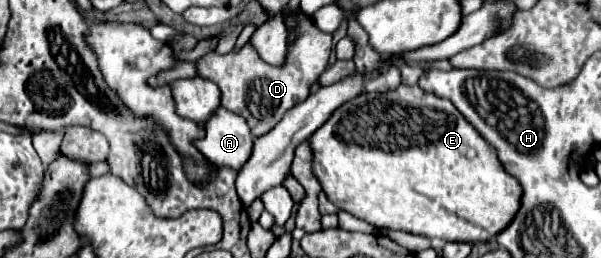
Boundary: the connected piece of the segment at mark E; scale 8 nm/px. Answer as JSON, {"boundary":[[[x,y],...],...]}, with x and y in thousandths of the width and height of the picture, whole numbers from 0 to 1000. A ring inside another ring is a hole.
{"boundary":[[[666,326],[662,349],[642,357],[642,364],[622,364],[622,357],[606,357],[586,388],[579,388],[576,403],[569,403],[566,419],[556,426],[556,442],[516,527],[512,543],[519,597],[522,597],[522,628],[519,628],[519,659],[522,682],[529,690],[536,736],[542,744],[546,775],[572,814],[589,829],[599,853],[609,853],[612,868],[626,876],[626,884],[652,884],[652,891],[672,891],[682,907],[699,907],[709,922],[732,922],[732,930],[752,930],[752,938],[785,938],[785,930],[815,930],[829,907],[829,891],[839,891],[849,868],[849,845],[862,822],[862,783],[865,783],[865,752],[869,729],[862,721],[859,690],[845,682],[825,597],[822,574],[815,574],[815,558],[769,457],[769,442],[755,419],[755,403],[742,380],[729,380],[722,364],[705,357],[699,333],[672,333]],[[616,442],[619,442],[619,566],[616,566]]]}

